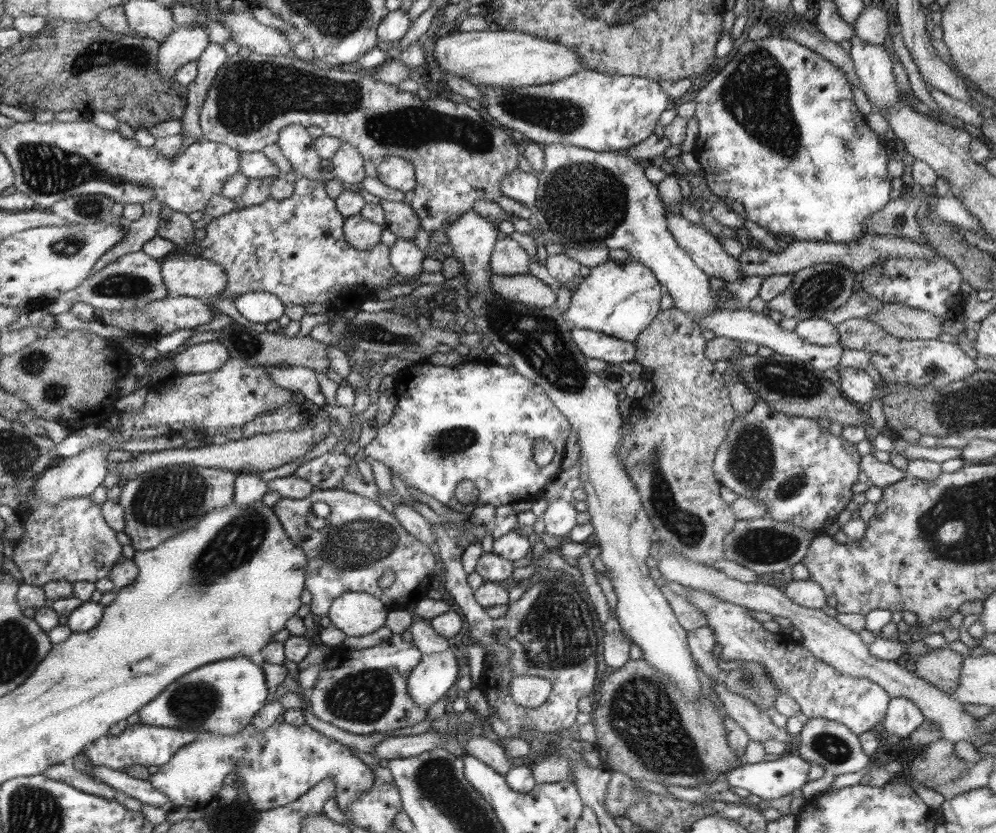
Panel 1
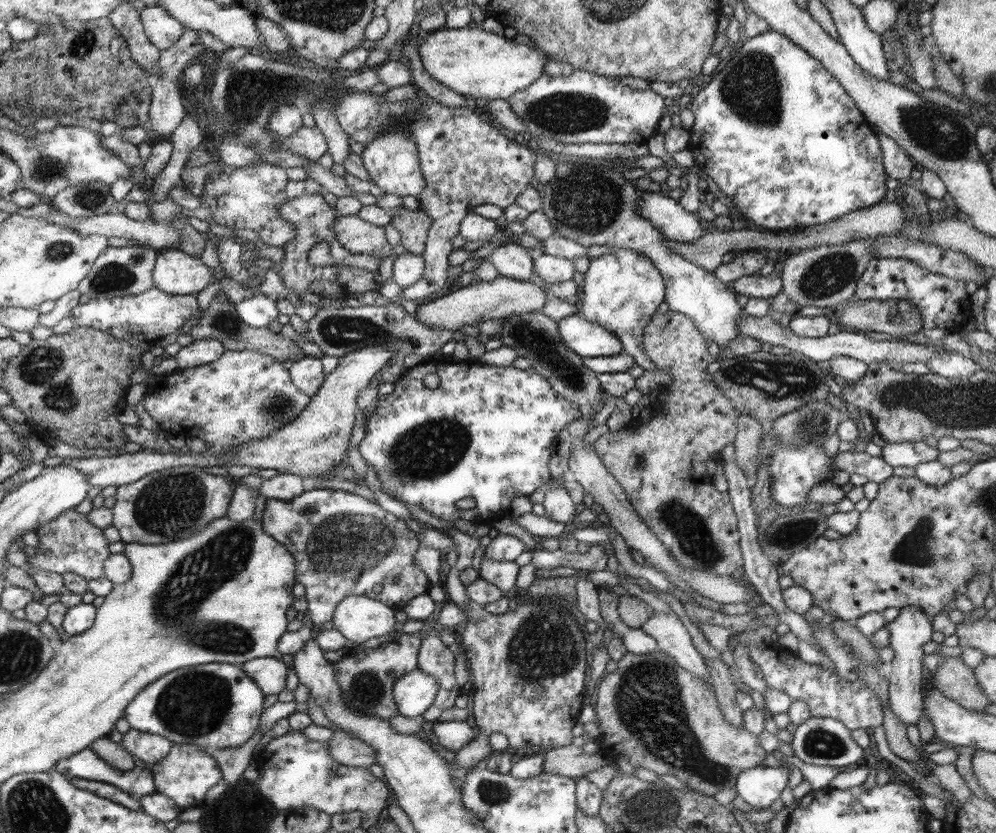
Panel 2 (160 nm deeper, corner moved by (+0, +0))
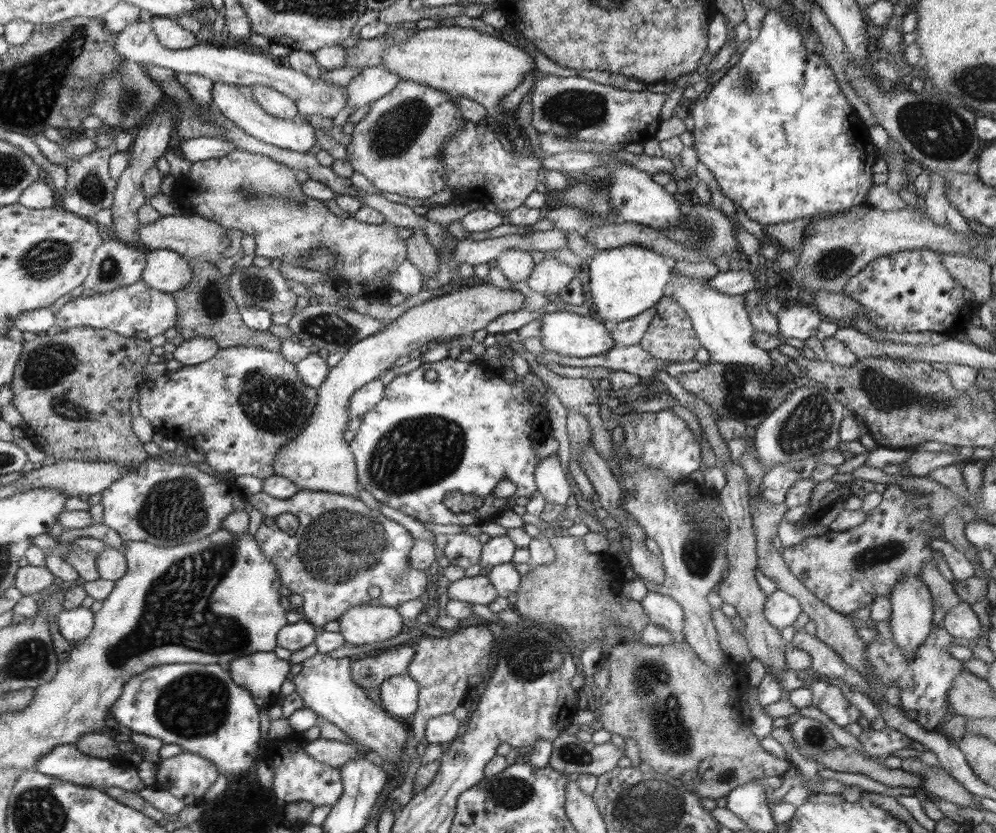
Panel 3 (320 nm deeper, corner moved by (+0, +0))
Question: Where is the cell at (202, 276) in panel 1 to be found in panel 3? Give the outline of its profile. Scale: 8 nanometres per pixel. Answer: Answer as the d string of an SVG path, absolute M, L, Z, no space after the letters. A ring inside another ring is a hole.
M148 250L143 281L150 288L174 294L182 291L194 278L194 270L186 257L171 250Z

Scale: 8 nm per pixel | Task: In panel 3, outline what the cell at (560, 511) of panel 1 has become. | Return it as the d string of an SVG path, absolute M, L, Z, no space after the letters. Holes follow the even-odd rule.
M551 454L543 458L535 468L536 484L539 484L539 494L542 494L547 502L553 502L554 504L565 504L572 491L570 484L566 479L564 470L560 465L560 460L557 454Z

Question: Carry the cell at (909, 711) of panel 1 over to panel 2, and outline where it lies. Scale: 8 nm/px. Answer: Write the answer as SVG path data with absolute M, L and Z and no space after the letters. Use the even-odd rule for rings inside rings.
M916 606L900 609L900 616L885 627L890 633L890 647L894 651L894 660L889 663L890 674L887 676L889 686L890 710L898 716L898 722L902 722L906 728L916 726L920 716L925 713L923 710L924 687L922 686L922 674L926 668L922 665L922 657L925 653L922 647L931 642L932 622L924 610Z

